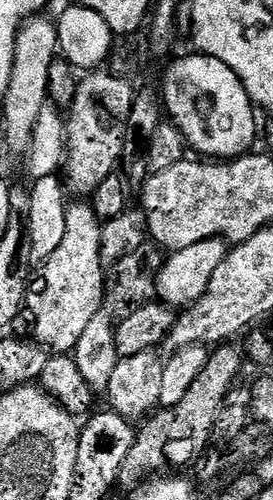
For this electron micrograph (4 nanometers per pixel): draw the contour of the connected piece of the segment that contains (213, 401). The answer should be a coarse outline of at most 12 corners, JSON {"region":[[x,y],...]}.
{"region":[[209,351],[179,405],[136,428],[118,484],[188,468],[213,439],[242,352]]}

